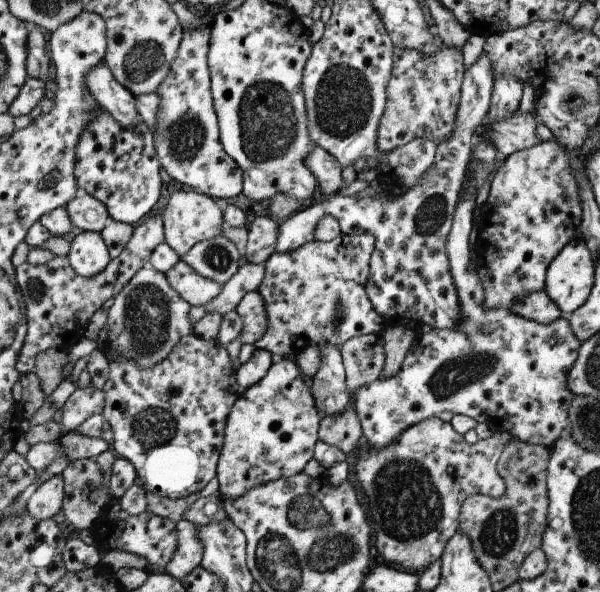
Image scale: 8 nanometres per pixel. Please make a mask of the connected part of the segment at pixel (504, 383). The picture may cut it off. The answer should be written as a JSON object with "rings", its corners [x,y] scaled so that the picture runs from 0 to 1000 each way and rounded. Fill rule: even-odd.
{"rings":[[[800,225],[787,235],[777,304],[768,311],[743,404],[743,432],[763,502],[770,544],[760,554],[720,556],[717,561],[695,563],[660,635],[643,642],[630,639],[590,659],[587,686],[605,733],[603,742],[623,760],[650,753],[667,736],[670,726],[708,706],[728,703],[740,693],[755,701],[782,703],[795,715],[807,713],[823,731],[847,730],[853,738],[873,747],[902,750],[912,757],[917,757],[922,745],[933,736],[937,725],[947,718],[945,693],[955,666],[943,655],[943,635],[970,581],[950,557],[947,539],[933,534],[917,547],[897,547],[857,530],[850,522],[807,520],[803,517],[807,483],[800,483],[792,453],[778,453],[785,434],[780,395],[787,380],[793,377],[793,324],[800,311],[813,304],[817,287],[832,279],[833,269],[837,267],[827,260],[817,233],[807,233]]]}

